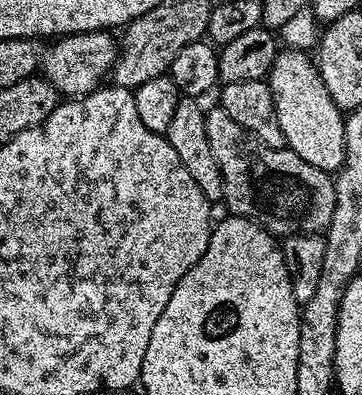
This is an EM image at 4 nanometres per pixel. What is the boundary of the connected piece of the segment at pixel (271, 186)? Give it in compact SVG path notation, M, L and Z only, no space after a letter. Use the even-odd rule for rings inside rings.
M219 106L205 111L206 136L210 138L210 150L214 150L214 158L218 162L218 170L222 170L222 190L224 191L225 209L233 216L245 216L255 220L267 232L273 234L291 234L294 232L323 233L334 218L334 202L336 201L336 185L329 173L318 170L318 166L310 166L298 154L294 154L287 146L271 148L266 146L250 130L238 126L230 114Z

